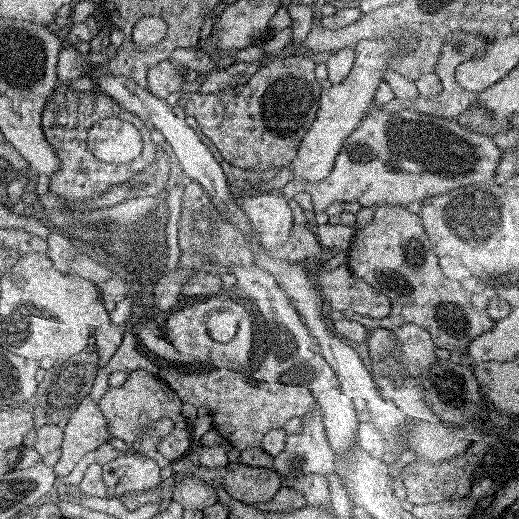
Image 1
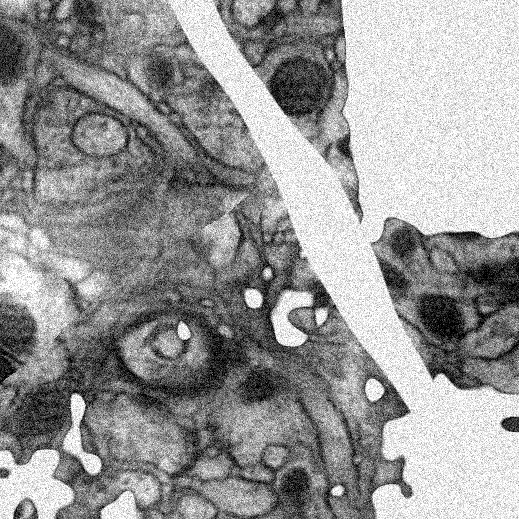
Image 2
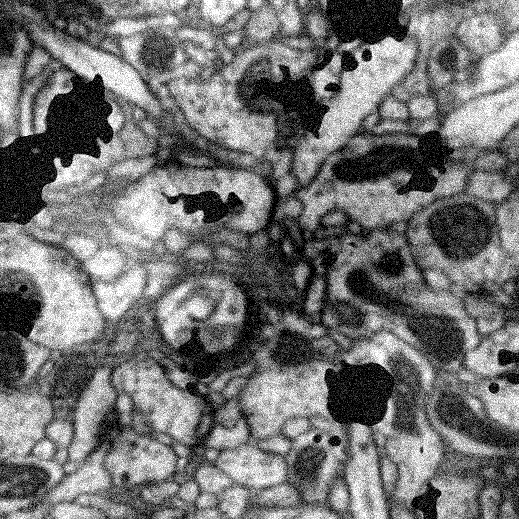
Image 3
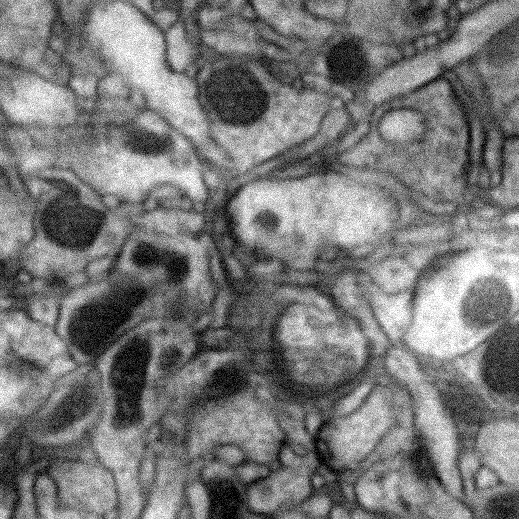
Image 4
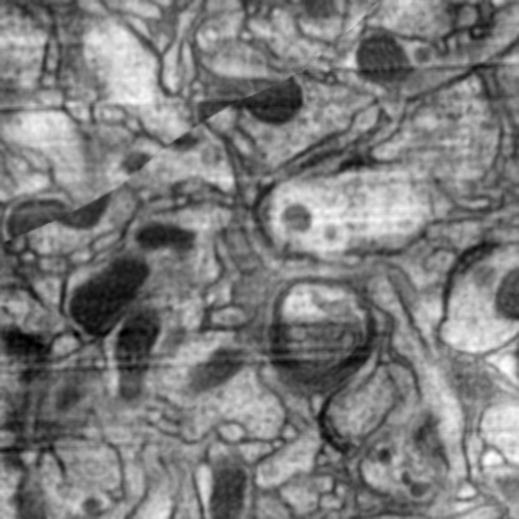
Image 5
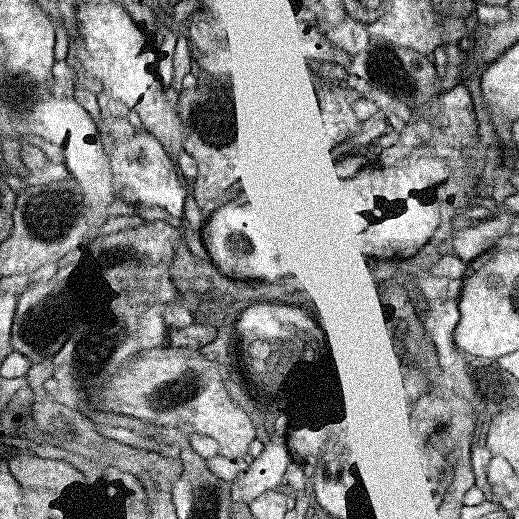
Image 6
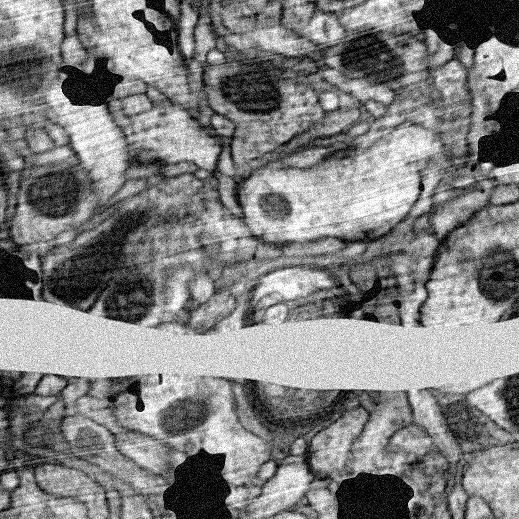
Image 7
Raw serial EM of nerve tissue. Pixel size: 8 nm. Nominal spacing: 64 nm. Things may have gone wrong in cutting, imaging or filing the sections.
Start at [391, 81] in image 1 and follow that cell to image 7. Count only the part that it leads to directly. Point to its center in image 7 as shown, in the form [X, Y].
[122, 89]

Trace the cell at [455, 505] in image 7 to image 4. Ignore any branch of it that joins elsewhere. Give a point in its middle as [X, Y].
[470, 462]

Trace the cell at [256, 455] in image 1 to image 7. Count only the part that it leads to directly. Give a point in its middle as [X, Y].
[239, 498]

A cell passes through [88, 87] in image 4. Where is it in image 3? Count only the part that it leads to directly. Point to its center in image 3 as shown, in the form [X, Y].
[420, 107]

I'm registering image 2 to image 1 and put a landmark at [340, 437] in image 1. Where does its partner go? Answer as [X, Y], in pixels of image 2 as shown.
[335, 454]

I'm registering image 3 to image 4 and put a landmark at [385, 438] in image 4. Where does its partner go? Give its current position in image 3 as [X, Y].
[145, 411]

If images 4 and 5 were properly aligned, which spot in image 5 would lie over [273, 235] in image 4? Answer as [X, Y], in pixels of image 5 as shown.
[305, 230]

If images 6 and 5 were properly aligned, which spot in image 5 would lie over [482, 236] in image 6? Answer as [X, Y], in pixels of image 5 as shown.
[481, 228]

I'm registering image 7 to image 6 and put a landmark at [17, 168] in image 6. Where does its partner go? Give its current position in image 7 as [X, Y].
[21, 151]

